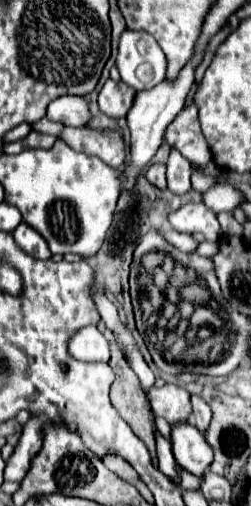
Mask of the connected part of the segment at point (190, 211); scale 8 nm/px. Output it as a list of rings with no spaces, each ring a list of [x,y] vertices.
[[[186,203],[178,211],[170,213],[168,221],[180,233],[204,233],[208,241],[218,241],[222,237],[216,213],[204,203]]]

